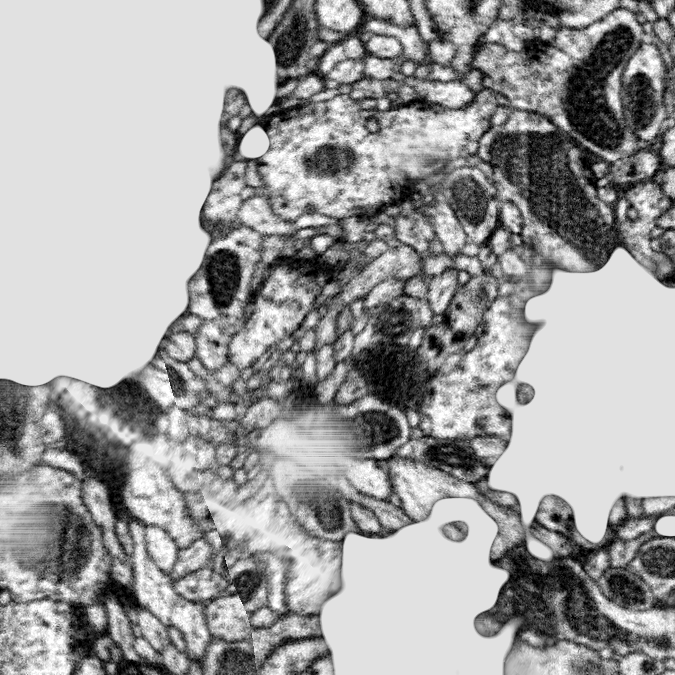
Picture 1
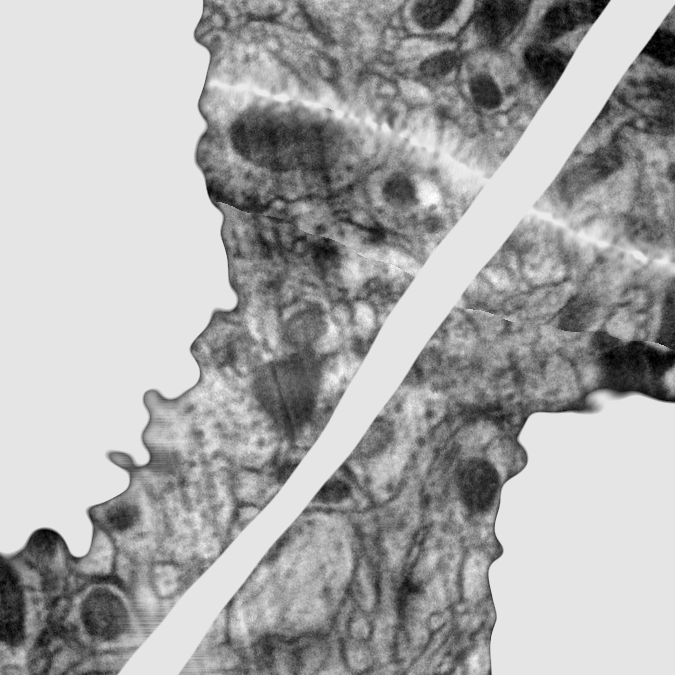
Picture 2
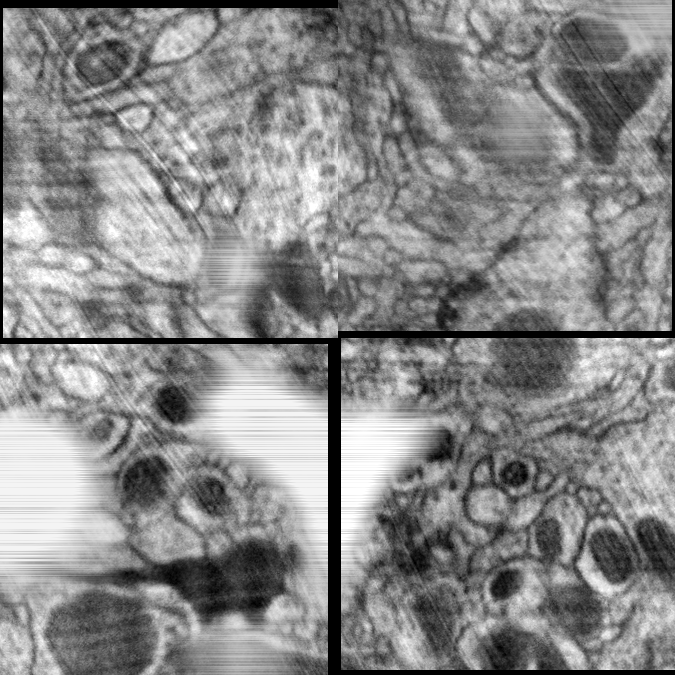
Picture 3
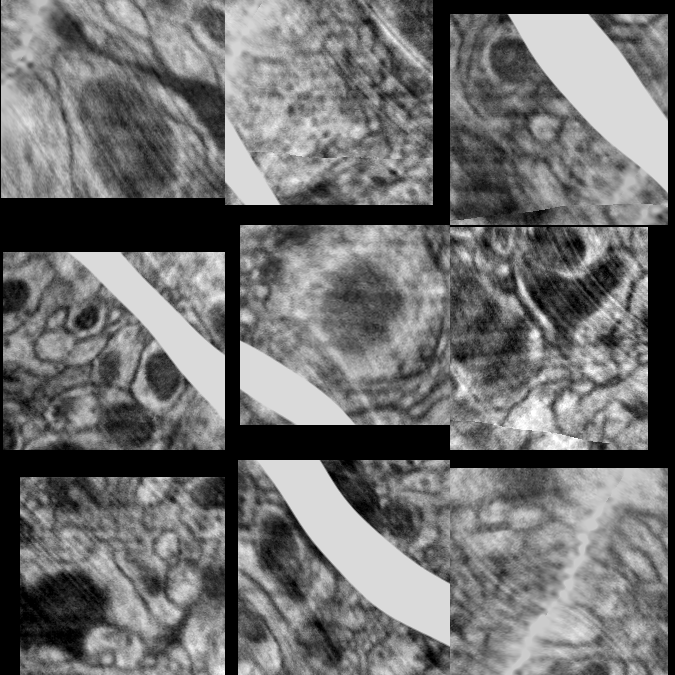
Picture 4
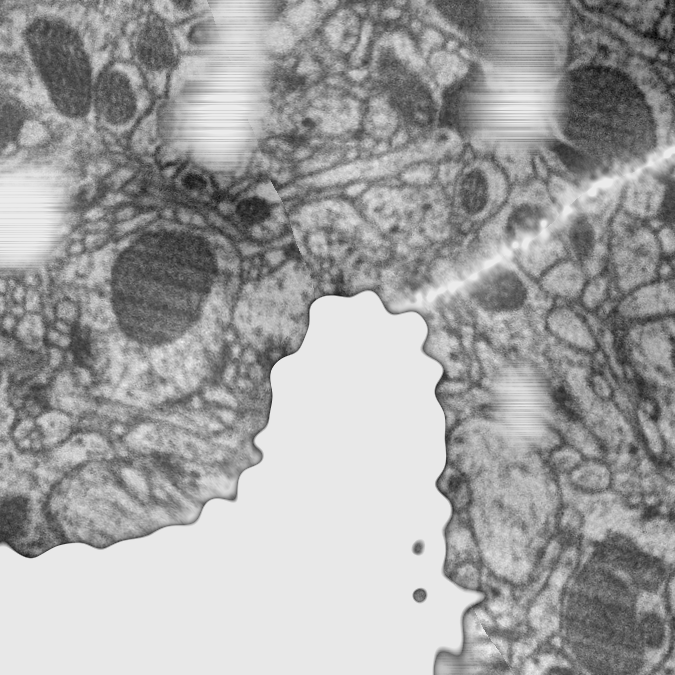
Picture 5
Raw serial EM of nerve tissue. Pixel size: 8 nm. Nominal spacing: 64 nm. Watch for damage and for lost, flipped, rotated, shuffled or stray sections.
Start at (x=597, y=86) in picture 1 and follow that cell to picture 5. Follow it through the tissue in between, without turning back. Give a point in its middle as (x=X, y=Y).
(x=9, y=490)

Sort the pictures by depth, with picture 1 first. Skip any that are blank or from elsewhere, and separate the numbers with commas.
1, 4, 3, 2, 5

